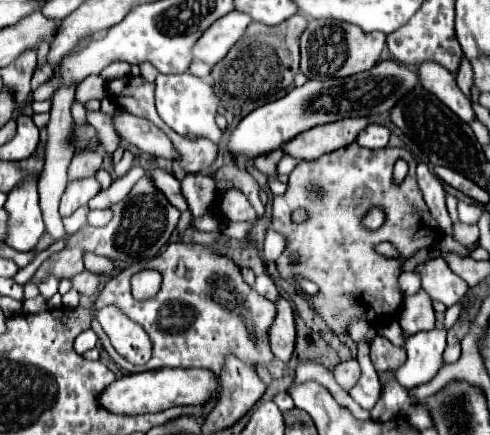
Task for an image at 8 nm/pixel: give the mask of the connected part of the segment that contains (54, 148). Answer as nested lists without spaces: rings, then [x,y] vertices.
[[[66,87],[60,89],[54,99],[52,99],[52,111],[50,111],[50,121],[48,121],[48,141],[46,141],[46,165],[44,165],[44,173],[38,181],[38,193],[40,193],[40,209],[42,209],[42,217],[44,217],[44,225],[48,229],[48,233],[54,239],[62,239],[64,237],[64,227],[62,227],[62,217],[58,213],[58,203],[60,197],[66,189],[66,171],[68,165],[72,161],[74,149],[70,147],[70,139],[72,139],[72,115],[70,115],[70,105],[74,101],[74,89]]]

